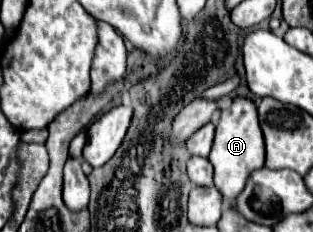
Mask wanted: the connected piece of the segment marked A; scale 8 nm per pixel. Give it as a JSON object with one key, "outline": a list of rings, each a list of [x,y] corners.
{"outline":[[[236,97],[232,99],[229,109],[222,109],[218,125],[216,125],[216,137],[214,145],[210,151],[210,163],[214,165],[214,185],[222,193],[224,201],[236,209],[234,201],[246,187],[246,181],[252,171],[262,169],[264,165],[264,137],[258,125],[258,115],[256,115],[256,105],[246,99],[246,97]]]}

